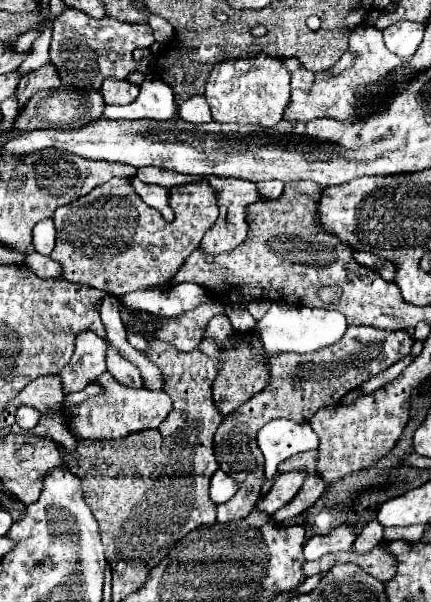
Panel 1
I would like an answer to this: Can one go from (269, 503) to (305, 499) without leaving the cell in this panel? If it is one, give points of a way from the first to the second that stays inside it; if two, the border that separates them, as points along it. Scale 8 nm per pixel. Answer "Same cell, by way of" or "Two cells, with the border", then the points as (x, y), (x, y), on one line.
Two cells, with the border (272, 515), (295, 499), (299, 490), (303, 487), (303, 482), (310, 476), (311, 471)

